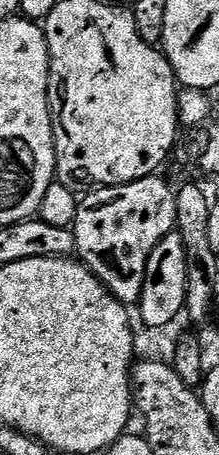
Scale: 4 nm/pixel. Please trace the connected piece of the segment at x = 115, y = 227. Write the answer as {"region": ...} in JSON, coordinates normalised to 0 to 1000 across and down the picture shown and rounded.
{"region":[[[731,385],[653,389],[571,407],[484,407],[470,415],[388,422],[347,455],[347,488],[329,495],[347,527],[342,563],[466,620],[530,655],[589,675],[635,673],[648,626],[667,622],[667,578],[703,560],[703,543],[740,534],[763,512],[804,503],[804,424]]]}

